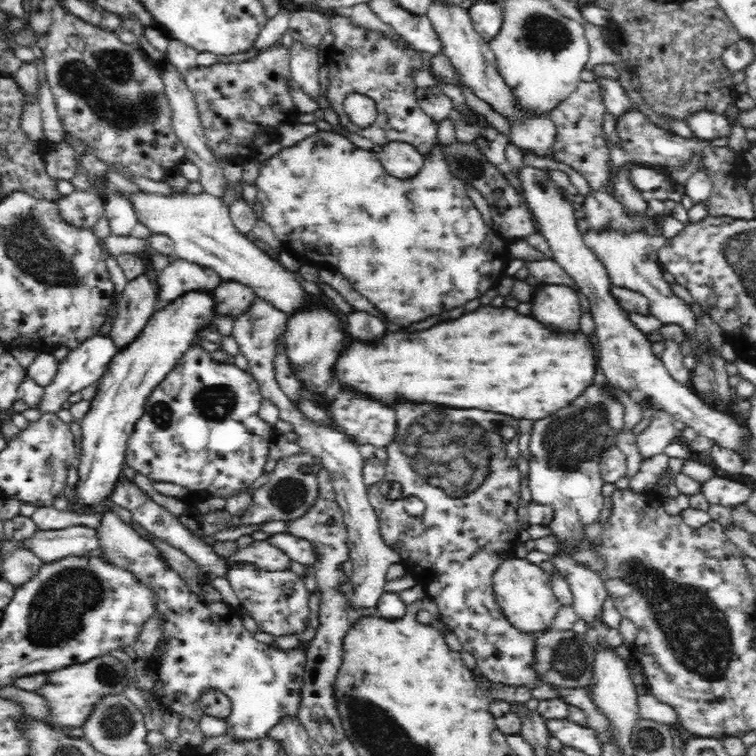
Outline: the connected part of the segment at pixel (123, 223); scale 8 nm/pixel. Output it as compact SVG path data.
M114 195L105 198L104 201L103 217L108 223L111 234L117 236L130 235L132 227L139 222L128 199L120 195Z

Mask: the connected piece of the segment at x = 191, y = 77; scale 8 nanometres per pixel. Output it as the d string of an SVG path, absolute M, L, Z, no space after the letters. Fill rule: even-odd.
M277 43L260 49L258 54L244 62L215 63L210 66L196 65L184 77L186 86L194 95L197 112L212 151L220 156L242 161L246 154L259 146L278 139L278 128L292 122L300 114L294 101L293 90L300 89L291 75L290 49Z

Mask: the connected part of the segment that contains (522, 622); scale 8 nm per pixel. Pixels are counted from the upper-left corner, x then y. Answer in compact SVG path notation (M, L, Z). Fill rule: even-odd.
M514 556L506 558L495 570L493 584L495 600L514 627L528 633L551 629L551 623L561 605L552 591L552 576L539 565L533 564L526 558Z

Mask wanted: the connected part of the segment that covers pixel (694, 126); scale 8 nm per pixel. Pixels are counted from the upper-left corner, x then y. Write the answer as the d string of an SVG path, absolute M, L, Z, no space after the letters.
M708 111L698 112L698 114L690 116L687 124L700 140L706 142L719 138L730 138L734 127L726 115Z

